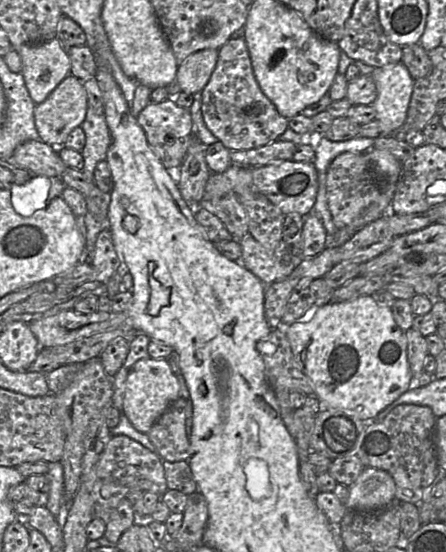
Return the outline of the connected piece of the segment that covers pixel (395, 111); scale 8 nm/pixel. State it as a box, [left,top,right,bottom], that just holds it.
[370,62,414,135]

